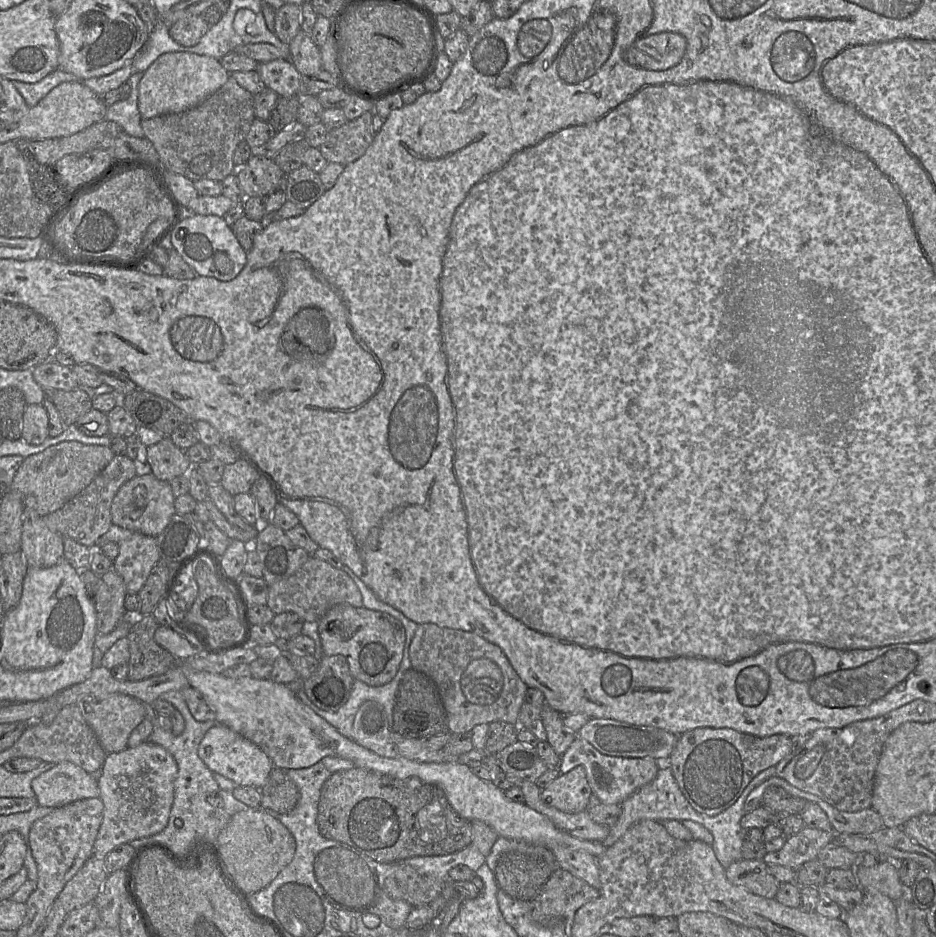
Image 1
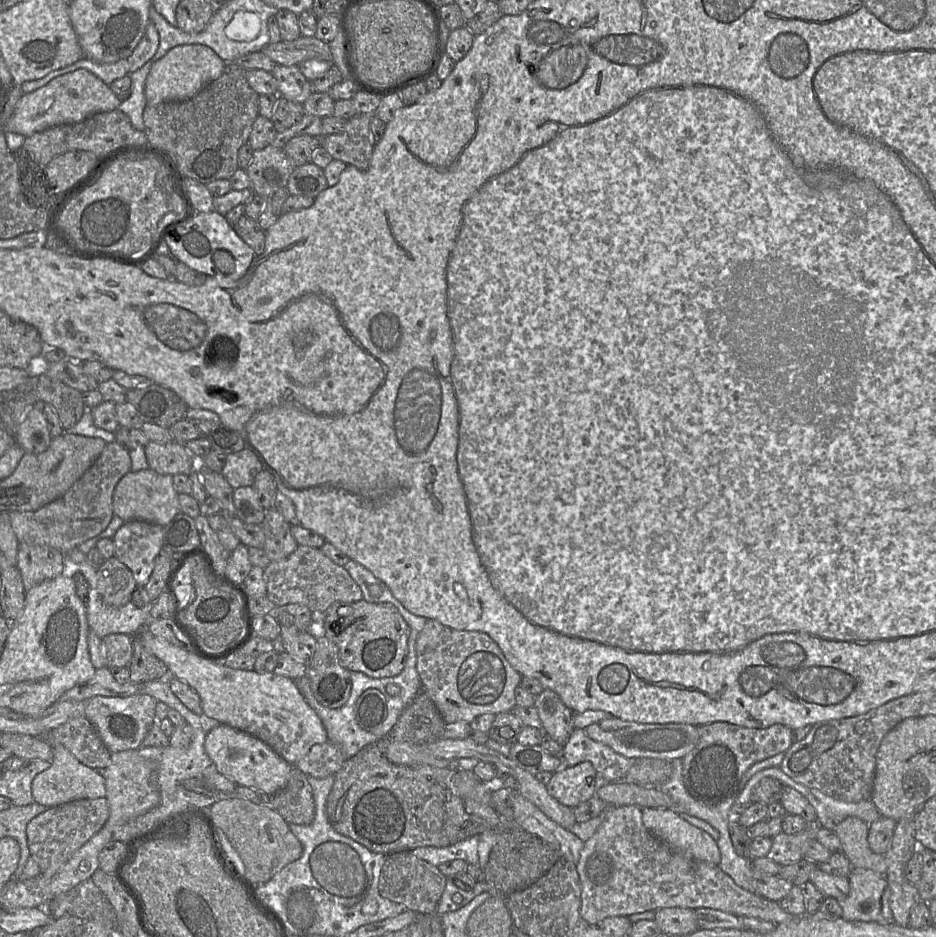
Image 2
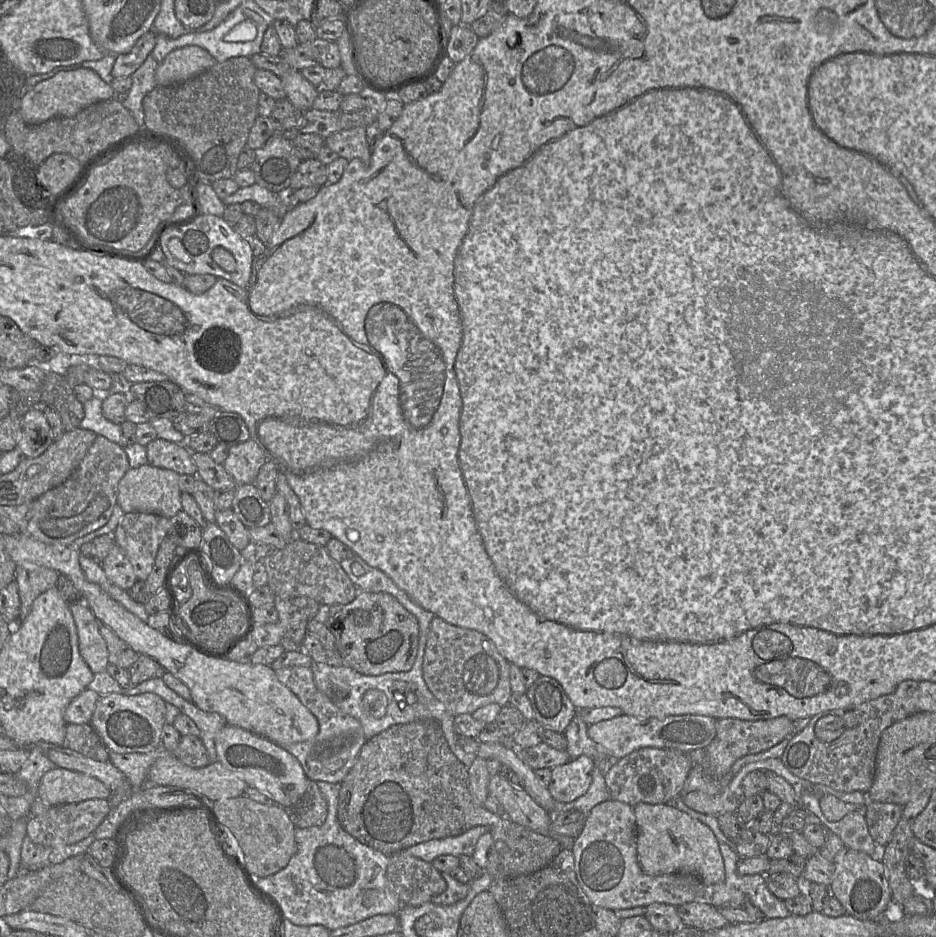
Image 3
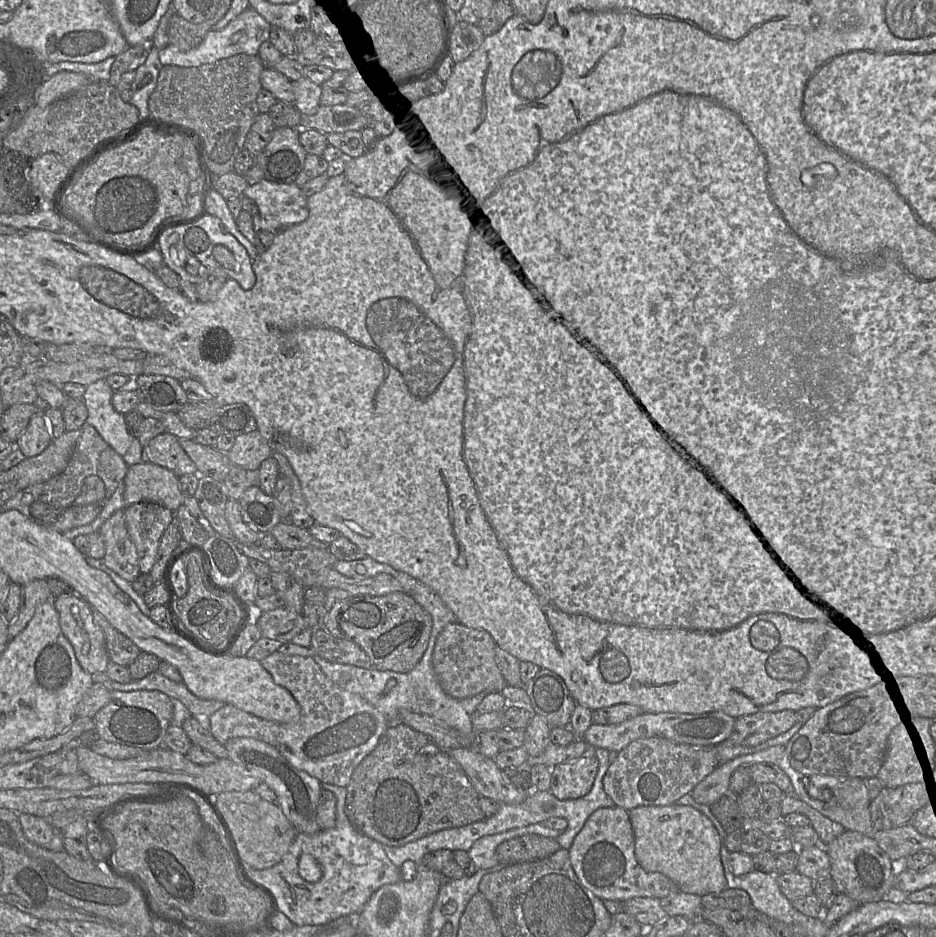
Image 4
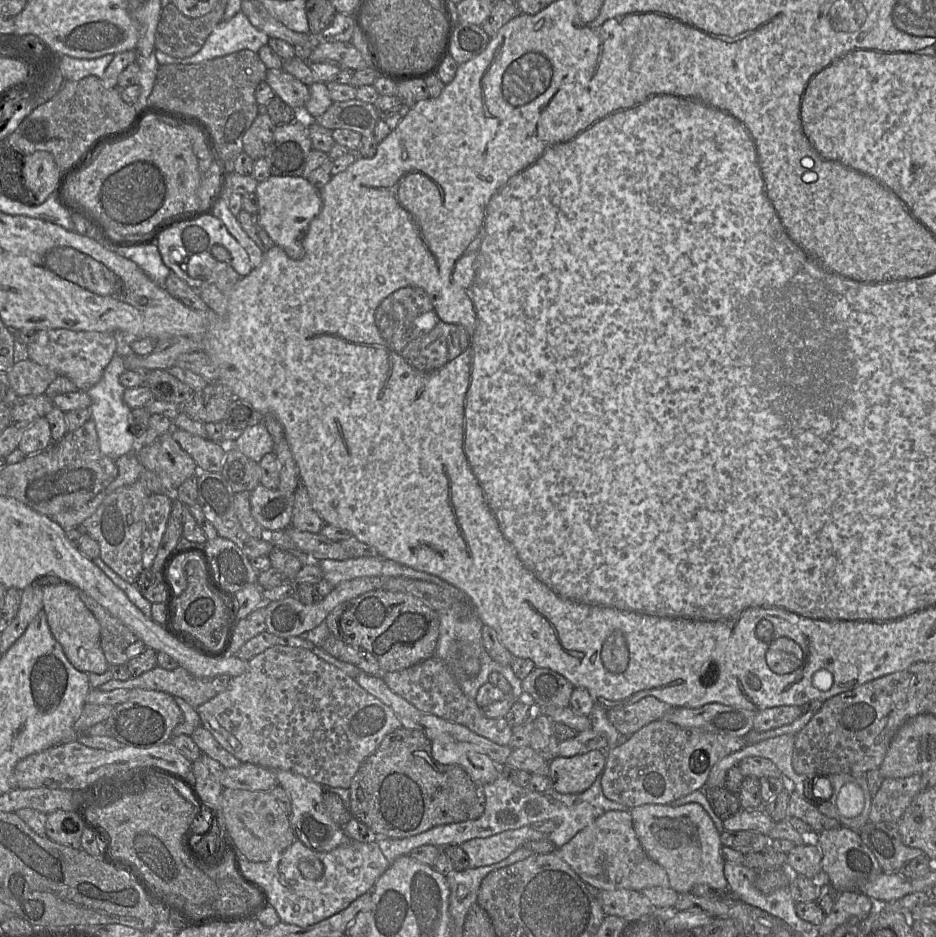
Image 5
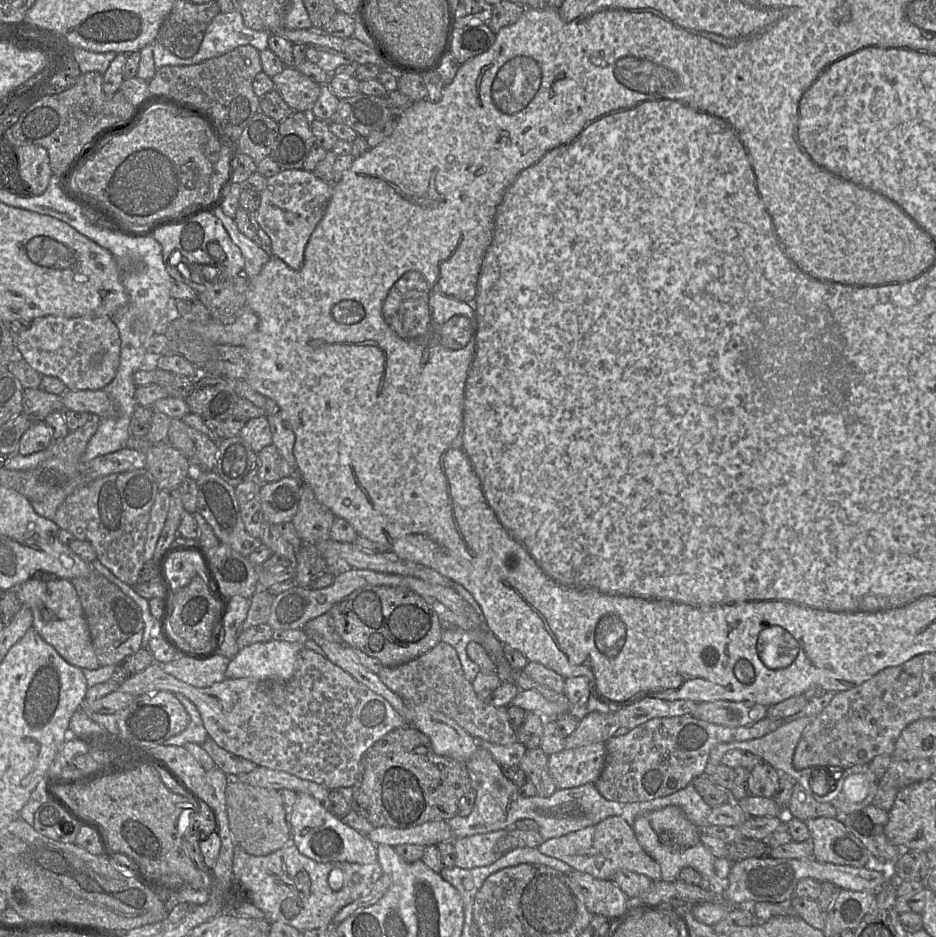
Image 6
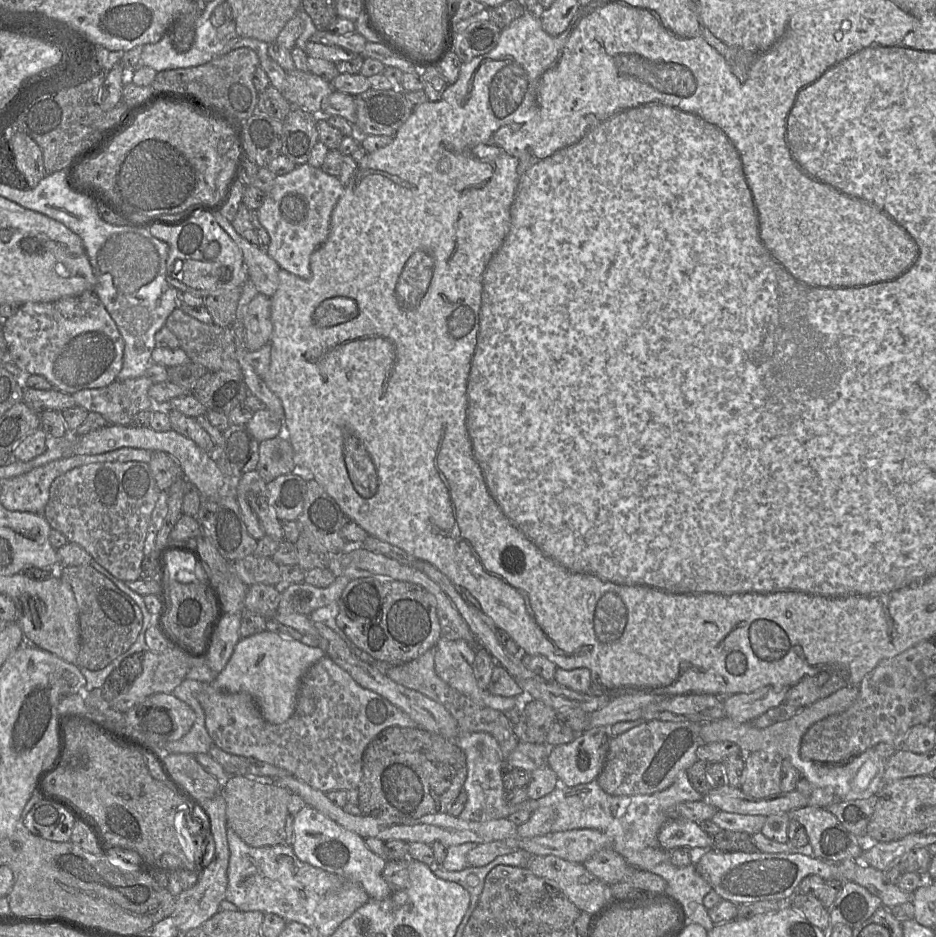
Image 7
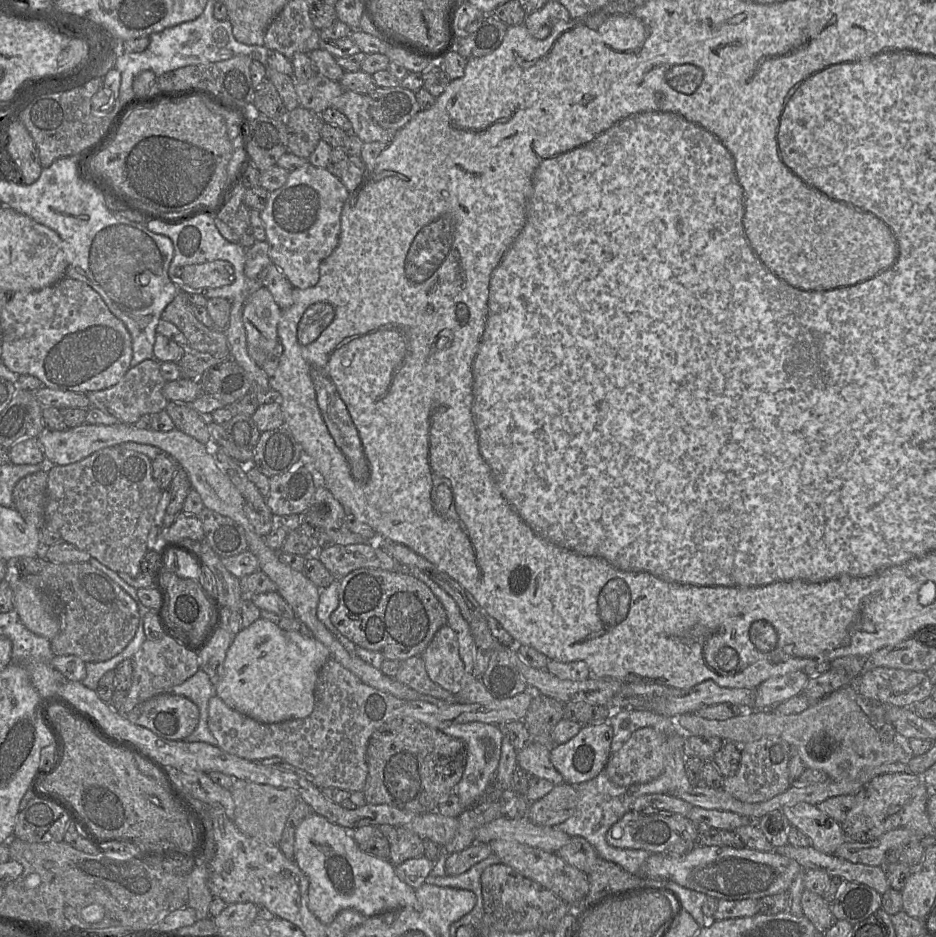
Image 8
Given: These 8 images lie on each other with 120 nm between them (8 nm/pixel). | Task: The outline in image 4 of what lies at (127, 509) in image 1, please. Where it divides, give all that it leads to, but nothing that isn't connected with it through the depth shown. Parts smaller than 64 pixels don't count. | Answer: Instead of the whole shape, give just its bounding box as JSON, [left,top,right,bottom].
[123,462,183,512]

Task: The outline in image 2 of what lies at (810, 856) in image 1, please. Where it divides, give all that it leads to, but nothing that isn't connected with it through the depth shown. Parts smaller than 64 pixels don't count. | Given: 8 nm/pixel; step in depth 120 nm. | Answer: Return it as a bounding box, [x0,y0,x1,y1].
[766,823,820,866]

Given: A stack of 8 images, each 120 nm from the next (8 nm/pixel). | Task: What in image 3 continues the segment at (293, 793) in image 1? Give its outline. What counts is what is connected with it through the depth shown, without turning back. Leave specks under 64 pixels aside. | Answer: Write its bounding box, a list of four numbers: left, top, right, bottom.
[286,779,328,828]

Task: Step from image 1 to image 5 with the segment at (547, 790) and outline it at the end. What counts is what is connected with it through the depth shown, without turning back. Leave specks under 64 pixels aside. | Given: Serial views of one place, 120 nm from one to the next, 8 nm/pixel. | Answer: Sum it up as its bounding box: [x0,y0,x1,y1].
[549,750,606,794]

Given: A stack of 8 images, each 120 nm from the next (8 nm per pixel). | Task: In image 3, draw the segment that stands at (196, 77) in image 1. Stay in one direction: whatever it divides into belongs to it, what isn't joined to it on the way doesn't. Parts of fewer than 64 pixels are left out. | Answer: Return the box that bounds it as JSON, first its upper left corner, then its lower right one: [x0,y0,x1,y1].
[155,45,217,86]

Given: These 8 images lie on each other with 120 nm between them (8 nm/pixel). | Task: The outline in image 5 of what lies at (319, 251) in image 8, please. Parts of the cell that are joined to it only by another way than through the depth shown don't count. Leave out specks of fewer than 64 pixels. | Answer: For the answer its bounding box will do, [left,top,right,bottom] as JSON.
[255,175,322,259]

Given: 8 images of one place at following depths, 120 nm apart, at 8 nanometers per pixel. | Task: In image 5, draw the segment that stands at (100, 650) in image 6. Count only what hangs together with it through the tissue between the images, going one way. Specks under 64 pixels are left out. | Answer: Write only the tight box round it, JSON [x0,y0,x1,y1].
[79,591,146,666]

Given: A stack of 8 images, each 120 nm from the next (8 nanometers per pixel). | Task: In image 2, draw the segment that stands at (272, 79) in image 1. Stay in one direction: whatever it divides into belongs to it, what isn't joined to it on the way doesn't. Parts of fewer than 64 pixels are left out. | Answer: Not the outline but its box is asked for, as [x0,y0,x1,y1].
[271,65,313,104]

